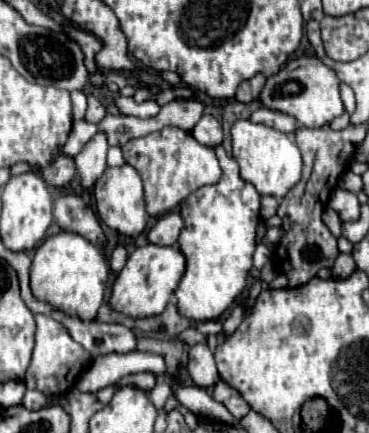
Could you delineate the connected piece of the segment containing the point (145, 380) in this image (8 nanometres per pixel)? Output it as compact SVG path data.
M135 374L135 376L125 376L117 382L119 388L121 386L131 386L131 384L135 384L141 390L151 390L155 386L155 378L151 374Z

